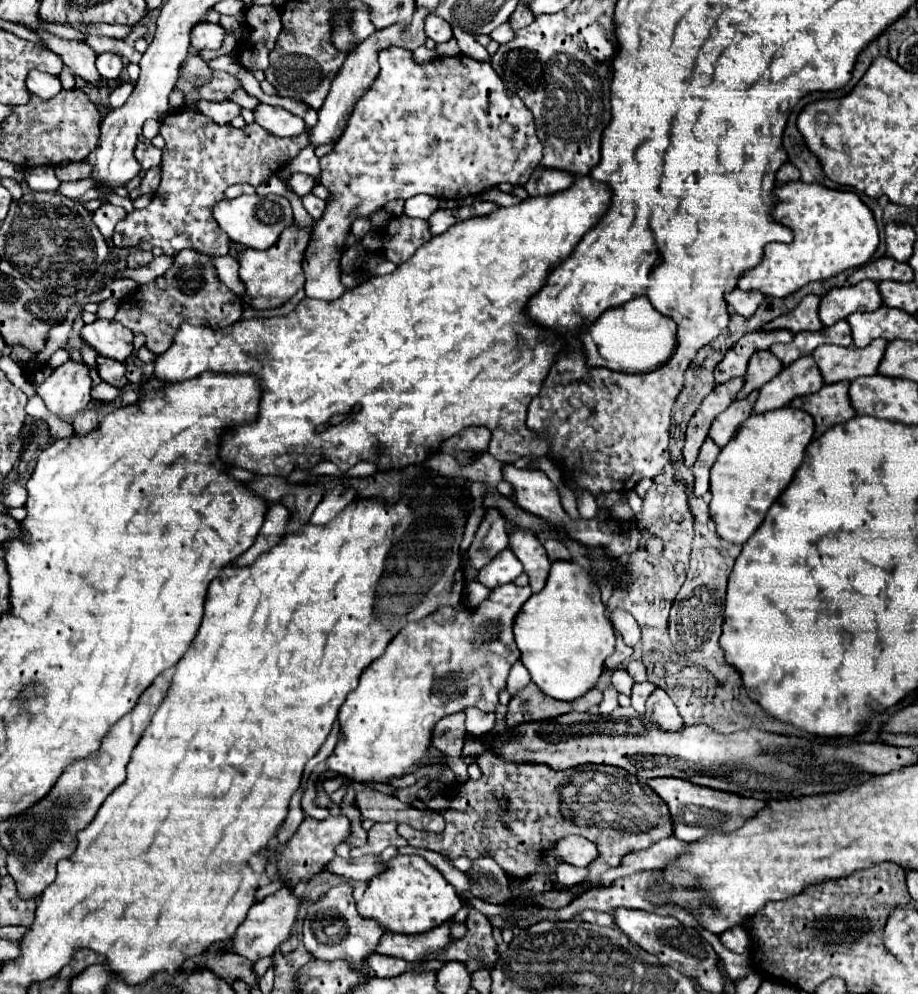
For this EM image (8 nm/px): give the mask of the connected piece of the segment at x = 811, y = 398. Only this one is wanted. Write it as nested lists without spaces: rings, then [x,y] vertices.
[[[849,381],[823,385],[817,393],[801,397],[801,409],[813,415],[815,437],[857,415],[849,401]]]

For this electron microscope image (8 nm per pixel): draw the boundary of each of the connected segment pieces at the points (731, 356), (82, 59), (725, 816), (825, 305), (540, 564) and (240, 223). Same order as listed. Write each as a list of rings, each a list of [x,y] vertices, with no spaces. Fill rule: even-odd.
[[[781,329],[781,331],[753,331],[741,337],[723,357],[723,361],[715,369],[715,381],[725,383],[733,377],[743,377],[747,369],[749,357],[759,349],[769,349],[775,343],[791,343],[793,333]]]
[[[27,27],[31,31],[35,31],[39,35],[39,39],[43,41],[45,47],[49,47],[53,53],[57,53],[63,63],[81,79],[89,81],[89,83],[99,83],[99,73],[95,69],[95,57],[97,53],[93,51],[93,47],[87,41],[77,41],[77,39],[63,39],[57,37],[49,31],[43,29],[35,29],[35,27]]]
[[[659,777],[659,779],[649,779],[647,785],[669,805],[669,813],[673,817],[673,837],[679,841],[697,841],[699,837],[707,833],[735,831],[755,813],[755,803],[747,807],[745,805],[747,799],[739,799],[733,793],[723,793],[723,791],[715,791],[709,787],[701,787],[685,779]],[[689,811],[697,811],[697,813],[691,817]]]
[[[861,281],[859,285],[841,287],[829,291],[819,305],[819,319],[823,325],[833,325],[839,319],[847,319],[851,313],[845,311],[871,311],[873,307],[881,307],[883,299],[879,293],[879,285],[875,281]]]
[[[509,525],[507,533],[509,533],[509,547],[517,555],[517,559],[523,563],[523,571],[529,577],[529,585],[533,593],[541,591],[545,587],[549,567],[551,567],[545,547],[527,529],[513,529],[513,525]]]
[[[241,195],[237,199],[223,199],[213,207],[213,219],[229,235],[231,241],[241,243],[251,249],[269,249],[277,243],[281,231],[291,225],[293,211],[285,197],[261,197],[261,195]]]

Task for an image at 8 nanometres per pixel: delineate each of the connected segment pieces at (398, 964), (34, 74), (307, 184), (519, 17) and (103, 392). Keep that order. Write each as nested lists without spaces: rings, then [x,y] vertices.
[[[379,953],[369,955],[369,965],[375,971],[375,975],[379,975],[379,977],[393,977],[393,975],[399,975],[401,971],[407,969],[405,961],[395,959],[395,957],[385,957]]]
[[[31,71],[27,77],[27,87],[31,93],[41,97],[43,101],[53,99],[61,91],[61,81],[57,77],[51,77],[41,71]]]
[[[295,173],[295,175],[291,175],[289,185],[293,187],[293,191],[295,191],[299,197],[303,197],[303,195],[311,193],[311,189],[313,189],[313,185],[315,185],[315,177],[305,175],[305,173]]]
[[[519,3],[517,5],[517,9],[513,11],[513,17],[509,17],[509,27],[515,31],[515,29],[521,29],[521,27],[525,27],[525,25],[529,25],[529,23],[533,23],[533,13],[529,13],[529,5],[525,5],[525,3]]]
[[[99,383],[99,385],[95,385],[91,389],[91,397],[93,397],[93,401],[97,401],[97,399],[101,399],[101,401],[113,401],[115,397],[119,397],[119,389],[115,389],[109,383]]]

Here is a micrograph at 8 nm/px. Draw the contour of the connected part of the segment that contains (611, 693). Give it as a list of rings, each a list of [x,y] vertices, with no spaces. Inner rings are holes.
[[[609,685],[605,691],[603,691],[603,701],[599,703],[599,707],[597,707],[597,711],[601,713],[601,715],[609,715],[611,711],[615,711],[617,707],[619,707],[619,703],[617,703],[617,691],[615,691],[615,687],[613,685]]]

